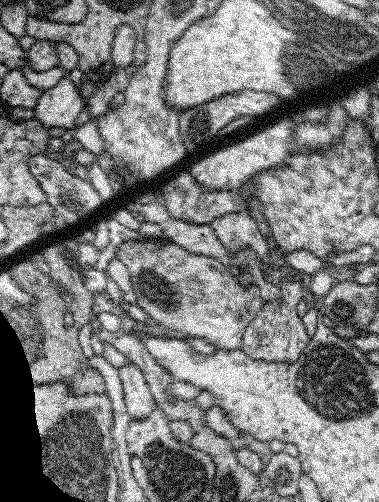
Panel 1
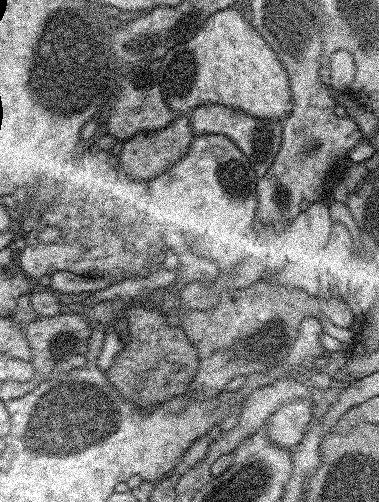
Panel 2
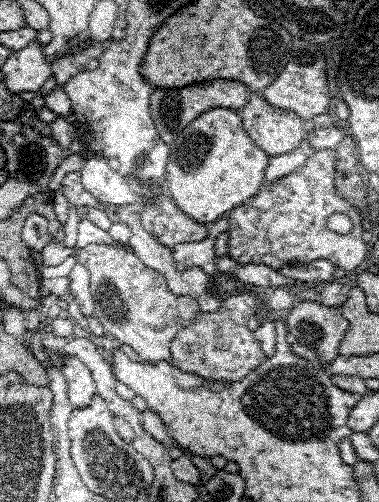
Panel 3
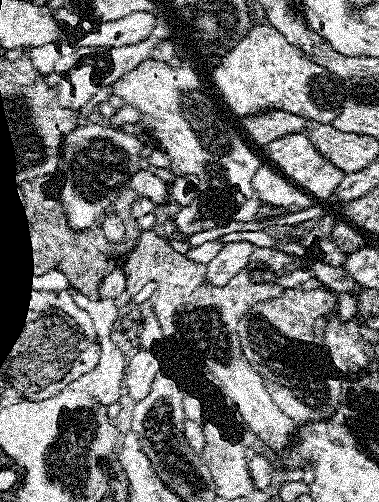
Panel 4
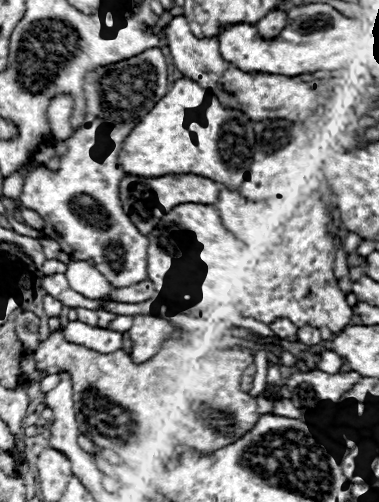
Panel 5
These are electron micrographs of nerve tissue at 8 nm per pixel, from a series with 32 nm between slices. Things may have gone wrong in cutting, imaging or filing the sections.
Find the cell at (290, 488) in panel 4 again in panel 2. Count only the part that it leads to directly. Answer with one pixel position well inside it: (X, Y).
(142, 494)

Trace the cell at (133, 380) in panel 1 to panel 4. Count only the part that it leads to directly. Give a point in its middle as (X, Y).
(143, 367)

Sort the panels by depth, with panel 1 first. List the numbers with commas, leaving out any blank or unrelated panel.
1, 3, 2, 5, 4

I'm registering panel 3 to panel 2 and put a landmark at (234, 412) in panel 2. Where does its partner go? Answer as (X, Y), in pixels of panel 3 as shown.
(124, 379)

